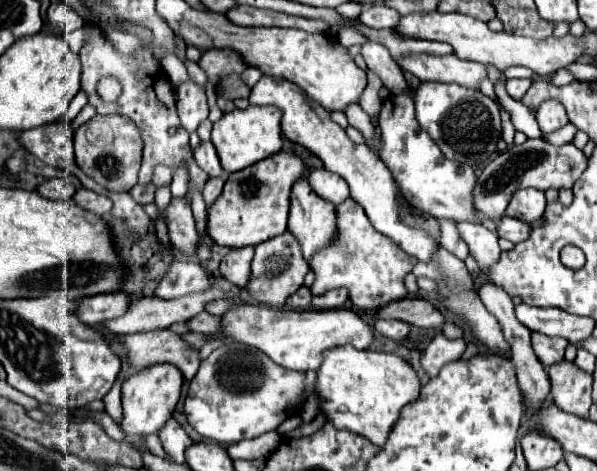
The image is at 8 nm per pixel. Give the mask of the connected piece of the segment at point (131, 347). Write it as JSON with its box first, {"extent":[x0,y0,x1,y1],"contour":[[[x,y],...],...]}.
{"extent":[123,329,199,381],"contour":[[[171,329],[125,335],[123,343],[131,365],[129,375],[149,365],[169,361],[183,371],[187,381],[191,381],[199,369],[199,351],[191,349],[189,343]]]}

